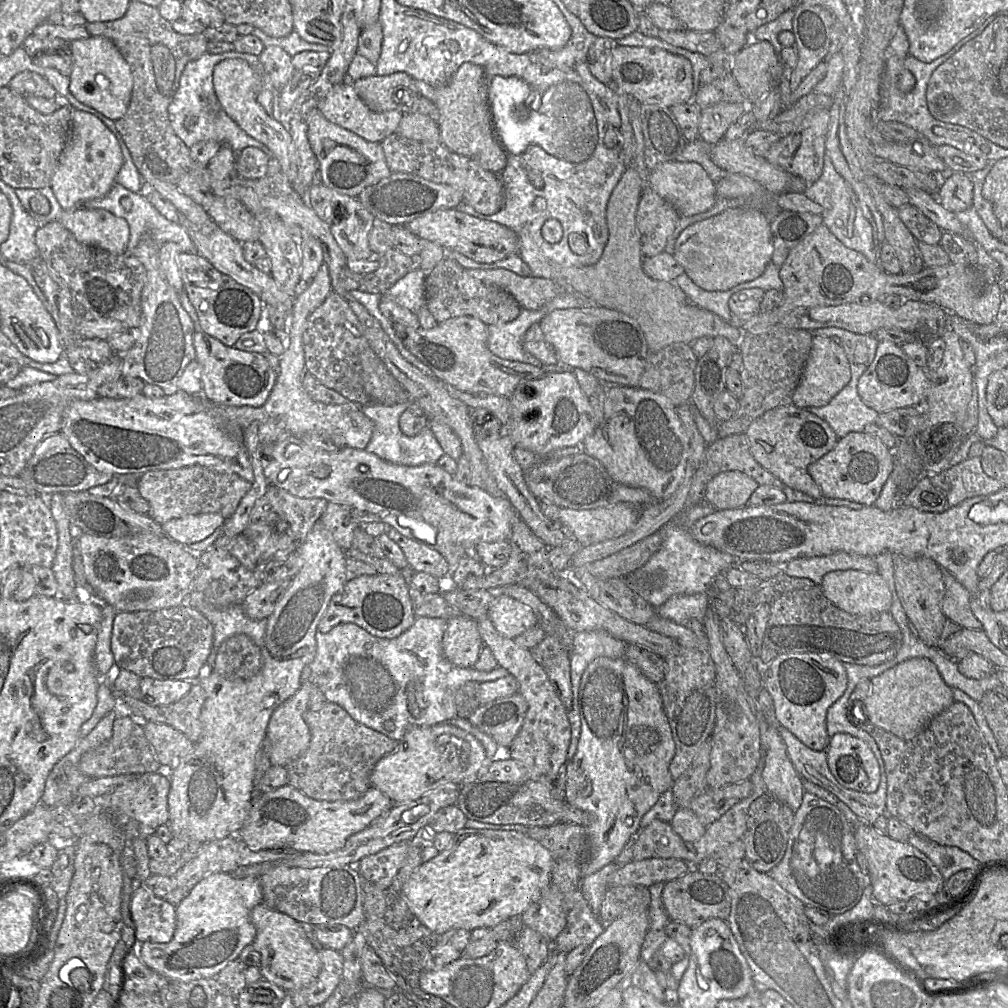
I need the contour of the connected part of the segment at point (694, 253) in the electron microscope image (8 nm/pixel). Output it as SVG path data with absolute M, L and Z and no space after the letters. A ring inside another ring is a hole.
M737 206L685 228L675 241L673 256L700 288L726 291L759 277L773 251L770 219L759 210Z

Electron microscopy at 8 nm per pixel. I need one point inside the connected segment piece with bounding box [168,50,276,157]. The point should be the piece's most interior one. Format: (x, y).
(195, 98)

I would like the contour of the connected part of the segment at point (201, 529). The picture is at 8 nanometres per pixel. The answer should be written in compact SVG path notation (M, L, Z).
M203 513L171 519L161 527L170 539L188 545L202 541L215 530L222 529L225 521L226 519L219 513Z

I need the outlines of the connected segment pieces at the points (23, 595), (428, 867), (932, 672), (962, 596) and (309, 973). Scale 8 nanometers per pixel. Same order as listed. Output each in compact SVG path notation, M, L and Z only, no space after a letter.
M29 565L21 568L22 579L13 594L17 602L26 601L33 596L56 596L58 584L51 567Z
M468 829L456 832L451 845L423 862L404 884L401 894L411 911L435 936L462 928L493 928L513 916L521 915L551 883L553 856L539 842L522 831Z
M925 657L905 660L870 681L871 691L865 700L870 721L904 740L915 738L936 715L954 702L952 689L944 682L934 663Z
M943 570L944 596L941 610L945 617L968 629L982 629L981 623L970 609L970 595L952 574Z
M264 903L256 905L250 916L256 928L252 944L261 955L262 978L285 991L299 990L314 982L321 971L322 962L319 951L306 936L301 923L285 913L268 908Z

